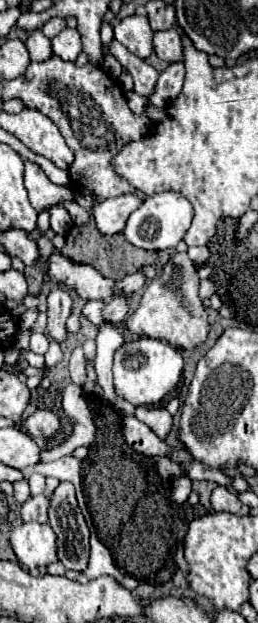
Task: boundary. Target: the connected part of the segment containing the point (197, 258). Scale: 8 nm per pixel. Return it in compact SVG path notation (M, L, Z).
M189 247L189 257L191 257L193 263L203 265L203 263L209 261L211 251L209 251L209 247Z

